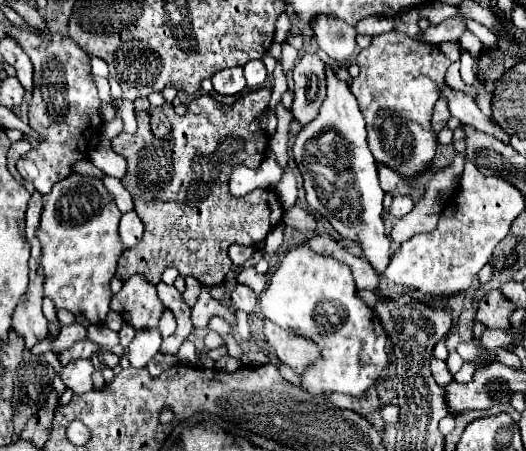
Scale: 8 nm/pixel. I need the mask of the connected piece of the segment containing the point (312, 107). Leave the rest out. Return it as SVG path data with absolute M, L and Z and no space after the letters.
M305 53L293 69L293 117L307 125L319 113L325 99L325 63L317 55Z

